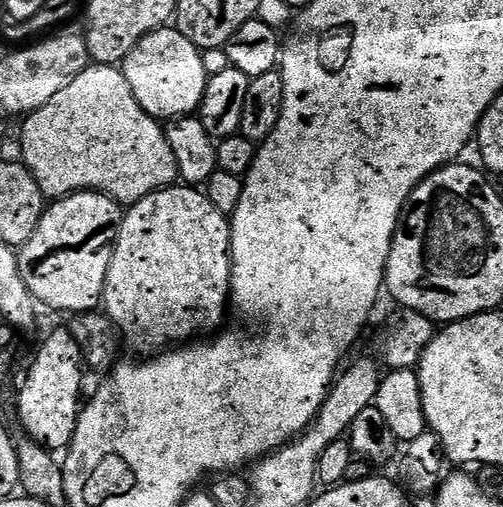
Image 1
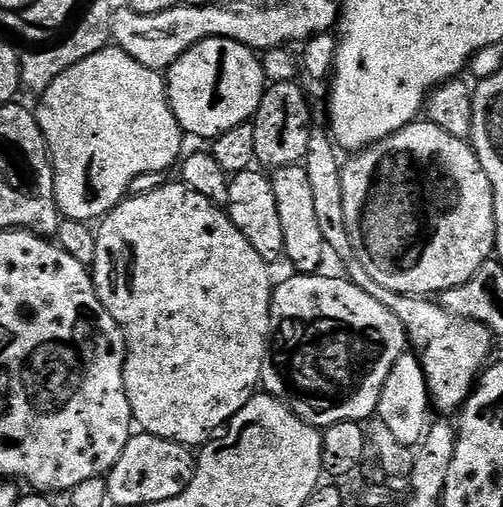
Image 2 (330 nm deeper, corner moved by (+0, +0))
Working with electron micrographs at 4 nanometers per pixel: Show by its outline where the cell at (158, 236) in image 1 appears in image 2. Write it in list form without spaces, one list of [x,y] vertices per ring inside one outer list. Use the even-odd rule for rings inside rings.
[[[165,182],[162,187],[150,190],[146,194],[129,195],[120,201],[114,211],[99,221],[95,229],[96,249],[90,271],[102,306],[106,306],[114,322],[124,331],[124,385],[126,398],[132,407],[135,427],[141,432],[166,438],[175,444],[183,444],[189,450],[196,450],[217,435],[224,425],[234,418],[234,414],[238,414],[238,410],[242,410],[242,406],[250,402],[250,398],[257,391],[262,374],[262,362],[268,356],[272,334],[270,306],[274,279],[272,280],[271,274],[268,273],[269,261],[264,260],[258,254],[258,250],[254,250],[254,246],[246,242],[246,238],[242,238],[238,226],[230,222],[223,207],[210,203],[205,196],[190,190],[182,182],[175,183]]]

